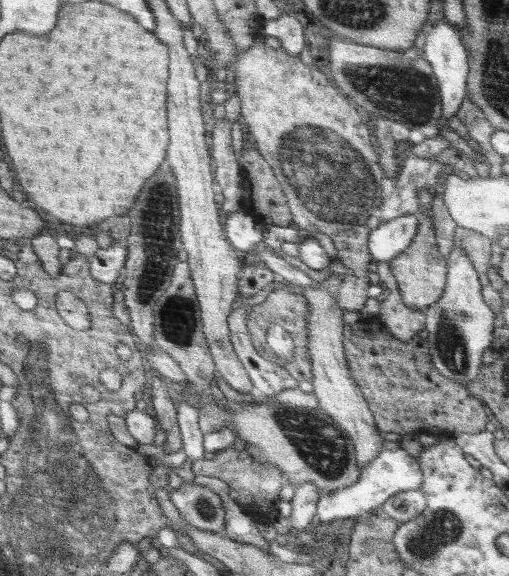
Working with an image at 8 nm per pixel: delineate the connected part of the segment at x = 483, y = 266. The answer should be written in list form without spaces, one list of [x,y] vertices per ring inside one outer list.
[[[457,226],[453,235],[453,241],[460,242],[465,252],[469,254],[474,268],[479,273],[486,274],[489,271],[489,267],[491,267],[492,241],[489,241],[488,237],[472,229]]]

